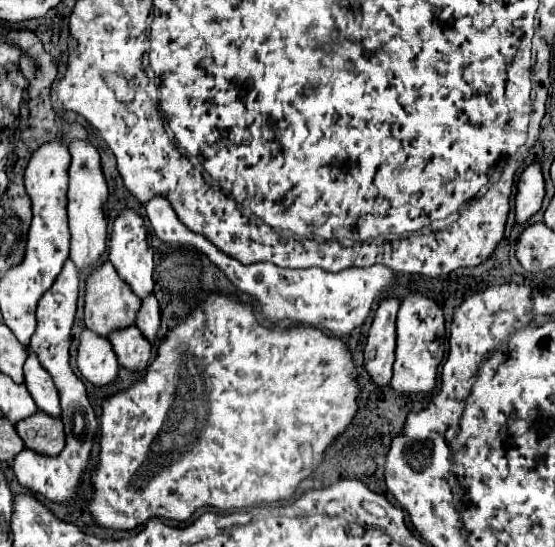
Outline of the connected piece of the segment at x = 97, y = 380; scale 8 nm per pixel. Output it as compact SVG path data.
M86 328L80 334L78 370L94 386L106 386L114 382L118 374L118 360L110 340Z

